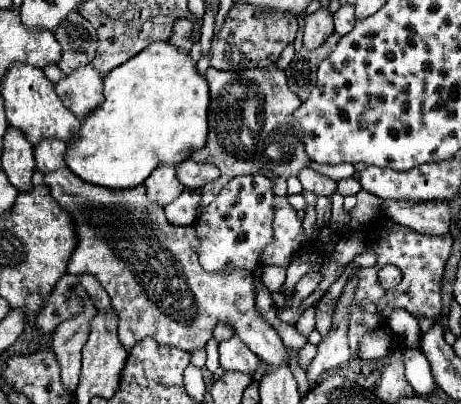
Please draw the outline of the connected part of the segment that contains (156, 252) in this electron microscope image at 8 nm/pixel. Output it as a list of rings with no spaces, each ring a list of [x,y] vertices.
[[[43,140],[43,144],[37,144],[35,146],[37,170],[45,176],[45,182],[51,188],[51,196],[59,202],[59,206],[63,206],[63,210],[71,214],[75,222],[79,244],[69,260],[69,274],[91,274],[107,290],[111,306],[119,316],[119,340],[125,346],[125,350],[131,350],[135,342],[143,340],[145,336],[151,336],[159,344],[193,352],[197,348],[203,348],[211,338],[213,328],[219,322],[223,322],[233,326],[235,336],[239,336],[241,342],[267,364],[265,374],[269,374],[281,364],[289,364],[291,356],[287,346],[283,344],[277,330],[263,318],[263,314],[255,306],[253,274],[249,270],[241,268],[227,268],[219,272],[203,270],[197,256],[199,238],[195,226],[169,224],[163,208],[147,200],[143,186],[129,190],[111,190],[81,180],[65,164],[65,150],[67,144],[63,144],[61,140]]]

